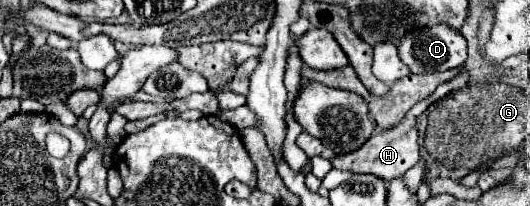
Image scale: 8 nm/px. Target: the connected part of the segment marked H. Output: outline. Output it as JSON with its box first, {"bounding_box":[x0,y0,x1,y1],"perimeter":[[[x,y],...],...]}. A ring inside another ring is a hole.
{"bounding_box":[331,72,469,180],"perimeter":[[[463,72],[459,76],[455,76],[453,80],[441,84],[431,96],[427,96],[425,100],[417,102],[403,118],[403,122],[399,122],[393,130],[385,130],[385,132],[377,132],[371,136],[369,142],[365,142],[361,146],[361,150],[357,152],[349,152],[345,156],[335,156],[331,160],[333,168],[339,168],[339,170],[349,170],[349,172],[355,172],[355,174],[375,174],[375,176],[381,176],[383,180],[393,180],[397,176],[403,176],[411,166],[415,166],[419,162],[419,144],[417,144],[417,130],[415,130],[415,118],[425,112],[433,102],[441,100],[443,96],[447,96],[449,92],[453,90],[461,90],[465,88],[469,82],[469,72]]]}

